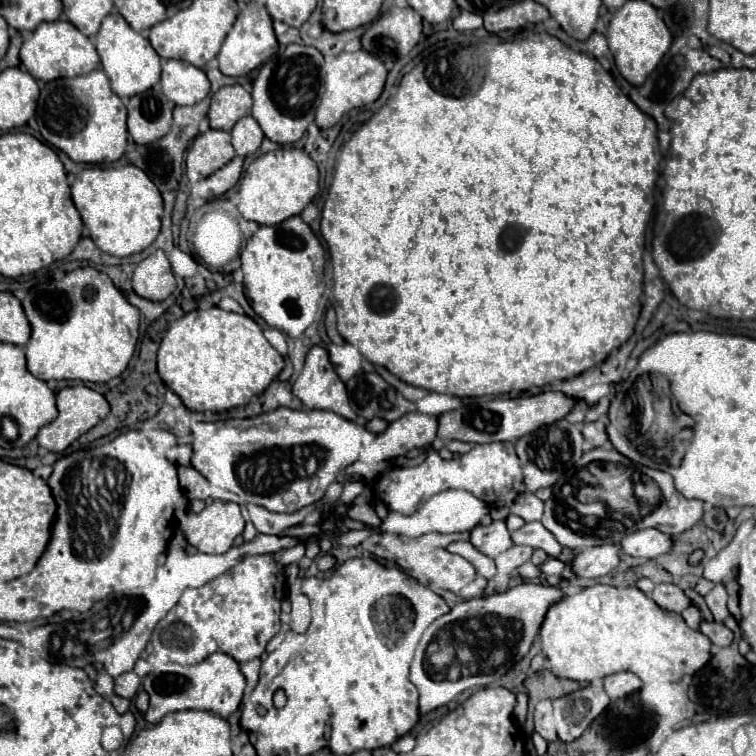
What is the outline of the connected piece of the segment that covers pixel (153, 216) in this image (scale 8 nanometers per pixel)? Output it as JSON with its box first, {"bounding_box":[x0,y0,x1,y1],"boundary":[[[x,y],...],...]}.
{"bounding_box":[72,164,162,256],"boundary":[[[134,164],[120,168],[86,168],[72,184],[72,200],[94,244],[112,256],[130,256],[148,248],[160,232],[162,196],[156,184]]]}

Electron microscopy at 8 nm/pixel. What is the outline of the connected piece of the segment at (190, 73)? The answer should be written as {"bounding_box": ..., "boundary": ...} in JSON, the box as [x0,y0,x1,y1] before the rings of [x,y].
{"bounding_box":[162,60,210,106],"boundary":[[[162,60],[162,92],[176,106],[192,106],[210,94],[210,80],[202,68],[184,60]]]}

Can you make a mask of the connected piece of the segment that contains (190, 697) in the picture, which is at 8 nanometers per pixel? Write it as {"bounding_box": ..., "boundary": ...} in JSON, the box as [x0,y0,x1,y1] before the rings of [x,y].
{"bounding_box":[142,652,246,724],"boundary":[[[216,652],[204,662],[194,664],[194,666],[166,664],[158,672],[148,674],[142,686],[150,694],[150,708],[146,712],[146,720],[150,724],[158,724],[168,712],[178,712],[178,710],[188,710],[188,708],[206,710],[206,712],[218,714],[220,718],[228,718],[240,706],[246,680],[236,660],[232,660],[230,656],[224,656],[222,652]]]}

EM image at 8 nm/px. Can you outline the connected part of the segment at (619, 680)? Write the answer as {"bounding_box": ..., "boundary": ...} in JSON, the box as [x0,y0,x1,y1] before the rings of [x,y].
{"bounding_box":[604,672,642,700],"boundary":[[[616,672],[616,674],[610,674],[604,678],[604,690],[612,700],[624,698],[624,696],[640,690],[640,686],[642,686],[642,680],[632,672]]]}

